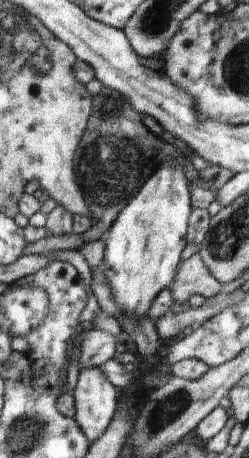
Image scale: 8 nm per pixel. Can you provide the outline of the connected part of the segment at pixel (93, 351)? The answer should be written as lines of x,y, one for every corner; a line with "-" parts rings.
91,329
82,332
82,342
80,342
80,356
78,356
78,370
86,370
86,368
98,368
101,364
104,364
108,358
112,358
115,353
114,346
121,342
129,344
131,343
128,339
126,331
122,331
118,336
113,337
111,334
101,331
99,329

